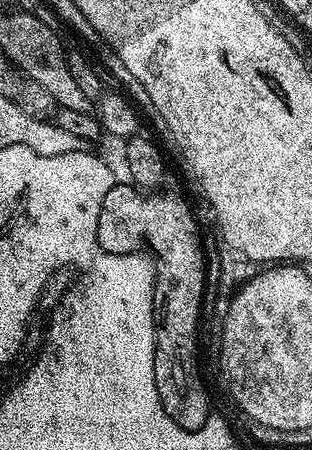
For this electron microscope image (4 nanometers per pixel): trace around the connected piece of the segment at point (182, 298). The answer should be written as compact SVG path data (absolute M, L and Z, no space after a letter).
M115 184L111 188L111 192L107 192L107 196L103 196L103 204L99 208L99 220L97 221L97 242L107 252L112 254L132 254L142 249L141 245L149 246L148 253L155 259L157 267L157 283L155 284L155 292L153 293L153 320L157 323L157 335L155 336L155 388L159 392L159 400L163 404L163 408L167 412L167 416L171 416L171 420L175 420L175 424L179 424L185 430L197 430L205 421L211 417L209 410L209 394L205 391L205 382L201 379L201 370L197 367L197 321L201 318L201 305L205 302L205 250L201 247L201 234L197 231L197 222L193 219L193 214L189 211L189 206L181 198L176 198L173 194L163 194L161 196L145 196L142 189L132 185Z

